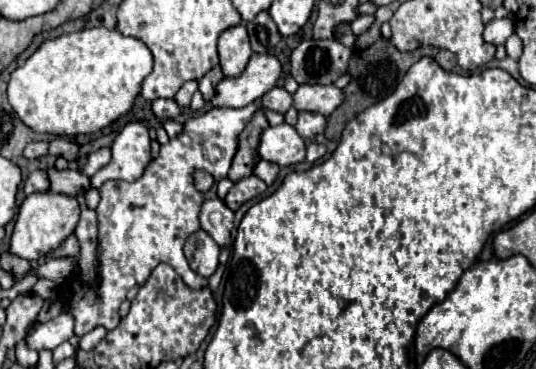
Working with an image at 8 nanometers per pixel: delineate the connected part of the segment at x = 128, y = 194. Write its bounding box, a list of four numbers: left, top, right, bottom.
[58,104,256,336]

